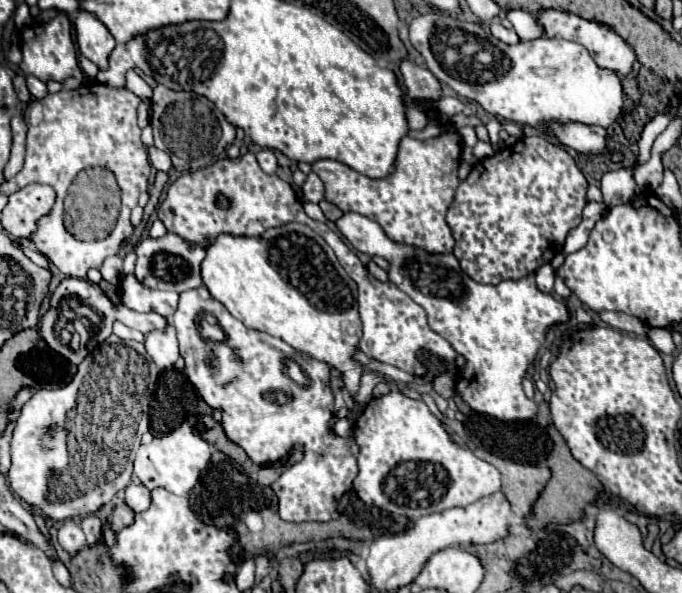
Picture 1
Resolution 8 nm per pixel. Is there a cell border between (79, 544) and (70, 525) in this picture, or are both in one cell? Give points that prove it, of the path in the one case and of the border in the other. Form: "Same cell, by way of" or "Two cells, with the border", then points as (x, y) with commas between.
Same cell, by way of (79, 539)

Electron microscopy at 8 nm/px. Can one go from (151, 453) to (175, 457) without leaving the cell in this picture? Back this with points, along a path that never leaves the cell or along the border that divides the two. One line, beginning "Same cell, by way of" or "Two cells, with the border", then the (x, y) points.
Same cell, by way of (163, 456)

